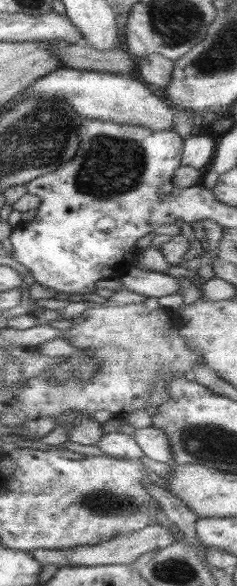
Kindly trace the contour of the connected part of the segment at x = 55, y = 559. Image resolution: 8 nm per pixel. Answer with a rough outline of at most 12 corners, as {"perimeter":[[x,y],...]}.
{"perimeter":[[161,525],[63,550],[37,549],[41,567],[132,564],[176,538]]}

